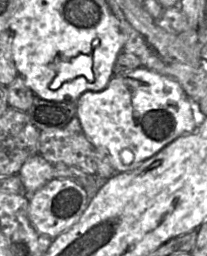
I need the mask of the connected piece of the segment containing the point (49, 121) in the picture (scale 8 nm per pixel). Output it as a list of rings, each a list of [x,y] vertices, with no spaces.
[[[34,95],[33,104],[26,113],[39,130],[63,129],[76,115],[76,103],[48,101]]]

